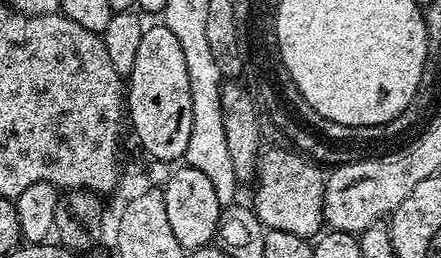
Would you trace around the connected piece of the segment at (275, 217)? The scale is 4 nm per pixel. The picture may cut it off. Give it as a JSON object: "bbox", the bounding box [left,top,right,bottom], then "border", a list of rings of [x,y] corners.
{"bbox":[252,147,326,239],"border":[[[274,147],[271,151],[266,149],[261,152],[258,161],[256,183],[257,179],[258,188],[254,191],[252,206],[263,227],[271,231],[296,233],[305,239],[317,236],[323,230],[326,175],[317,162],[311,161],[305,154],[297,155],[282,147]]]}

